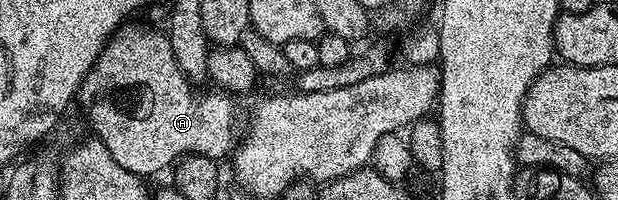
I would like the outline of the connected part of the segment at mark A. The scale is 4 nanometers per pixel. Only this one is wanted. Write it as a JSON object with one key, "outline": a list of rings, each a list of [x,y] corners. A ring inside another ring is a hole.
{"outline":[[[123,25],[106,42],[106,47],[100,53],[98,60],[94,62],[92,69],[84,77],[82,86],[78,88],[76,103],[77,106],[82,106],[82,111],[86,114],[86,119],[90,122],[91,129],[94,130],[91,131],[93,138],[100,140],[108,149],[108,153],[112,153],[112,161],[116,161],[116,165],[121,165],[122,168],[128,169],[128,173],[139,177],[147,177],[146,175],[160,174],[166,166],[167,170],[171,164],[187,153],[203,155],[209,159],[217,159],[219,161],[225,160],[225,155],[227,158],[236,146],[240,130],[238,131],[238,115],[234,112],[235,100],[221,89],[215,90],[215,95],[194,95],[194,91],[190,87],[193,87],[191,80],[187,79],[186,75],[180,69],[180,65],[176,63],[176,57],[172,53],[172,45],[168,36],[161,30],[153,31],[150,27],[129,27],[129,25]]]}

